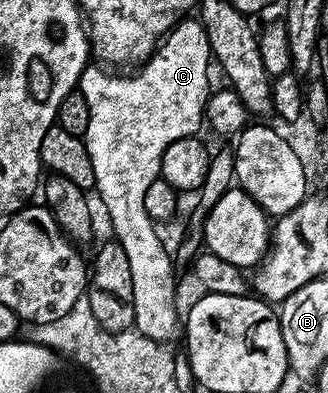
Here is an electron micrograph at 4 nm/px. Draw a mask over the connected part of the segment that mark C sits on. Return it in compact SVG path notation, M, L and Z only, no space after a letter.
M182 19L174 25L172 31L165 35L164 41L160 42L156 53L144 62L130 77L120 77L120 72L110 71L108 68L102 67L97 63L89 63L81 73L79 80L79 92L83 95L83 99L87 99L87 107L91 107L91 120L87 123L87 131L84 135L84 142L87 147L87 153L91 157L92 170L95 171L95 193L101 196L101 201L105 204L105 213L111 221L112 236L121 248L125 250L129 269L131 271L131 280L133 282L133 307L134 307L134 330L143 336L155 341L164 343L172 342L171 339L181 329L181 315L177 313L177 285L175 283L175 269L173 267L173 257L163 249L163 245L159 241L156 231L156 221L153 217L147 215L147 207L145 200L147 199L147 187L151 187L151 183L155 183L161 175L161 164L163 163L163 151L167 151L167 147L171 147L171 143L175 143L175 139L183 139L184 137L192 137L200 134L203 129L203 122L206 120L205 106L209 104L211 96L211 88L209 89L209 65L211 69L211 54L209 44L207 43L207 31L200 20Z

